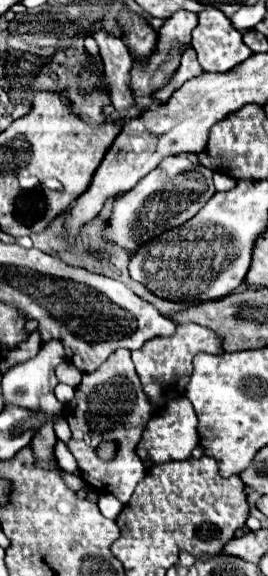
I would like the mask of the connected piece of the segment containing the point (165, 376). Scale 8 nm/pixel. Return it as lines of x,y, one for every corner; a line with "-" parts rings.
178,324
176,334
170,338
154,338
146,342
140,350
132,352
132,362
136,364
136,372
140,374
144,392
152,400
156,410
162,410
170,398
182,396
184,386
192,374
192,358
198,352
208,354
222,354
222,338
218,338
212,330
202,328
198,324

